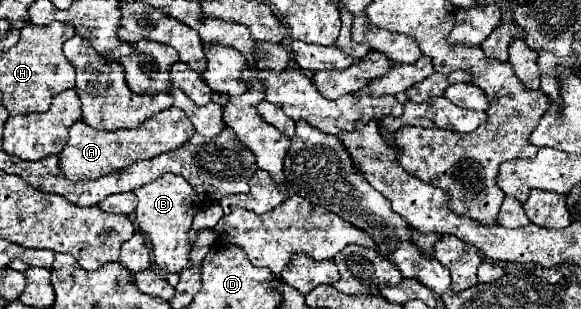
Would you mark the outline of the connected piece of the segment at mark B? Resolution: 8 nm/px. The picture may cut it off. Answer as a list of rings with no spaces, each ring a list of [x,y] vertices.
[[[164,174],[154,182],[136,188],[134,194],[140,200],[134,210],[136,224],[146,234],[146,238],[150,238],[154,262],[166,272],[180,272],[188,268],[190,266],[188,254],[192,248],[188,240],[188,230],[192,226],[192,218],[200,210],[198,196],[192,190],[192,186],[176,174]]]

